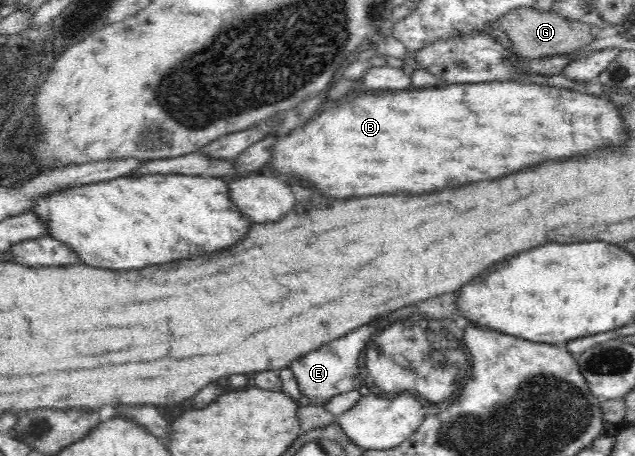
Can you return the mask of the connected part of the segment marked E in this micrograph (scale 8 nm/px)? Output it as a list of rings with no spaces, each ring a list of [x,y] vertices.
[[[380,318],[362,324],[361,327],[320,346],[317,350],[306,352],[291,363],[289,368],[298,382],[301,393],[307,396],[309,405],[324,405],[335,395],[359,391],[362,386],[362,379],[359,375],[359,356],[370,343],[369,338],[377,330]]]

